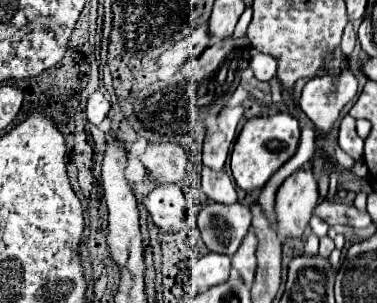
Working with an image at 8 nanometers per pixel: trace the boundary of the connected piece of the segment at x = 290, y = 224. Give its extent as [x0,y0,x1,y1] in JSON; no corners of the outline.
[276,171,318,241]

